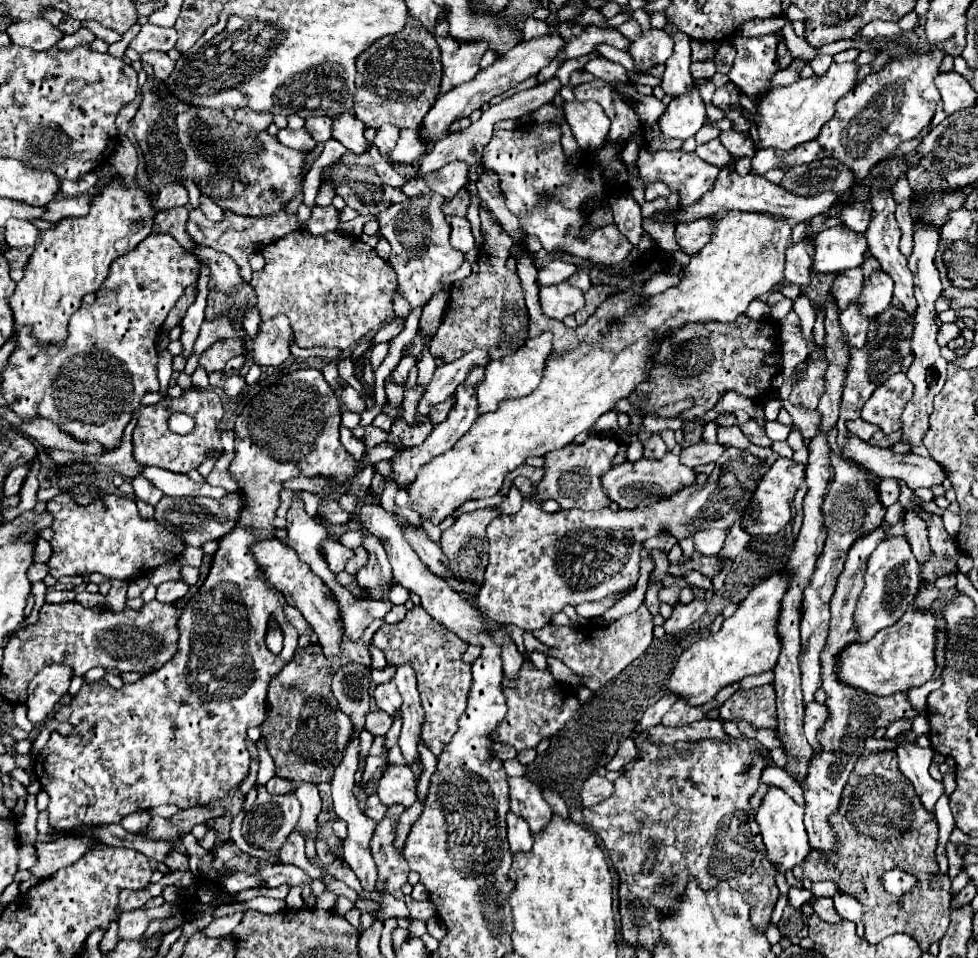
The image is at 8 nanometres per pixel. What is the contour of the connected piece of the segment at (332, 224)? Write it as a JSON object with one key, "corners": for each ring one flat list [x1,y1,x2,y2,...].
{"corners":[[330,204,330,206,316,206,312,210,312,218,306,224,306,230,310,234,326,234,326,232,334,232,338,228,340,220,338,220,338,210]]}

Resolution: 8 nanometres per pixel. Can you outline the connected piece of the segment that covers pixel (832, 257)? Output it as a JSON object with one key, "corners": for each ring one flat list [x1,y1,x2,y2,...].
{"corners":[[828,228,816,234,814,238,814,272,842,272,848,268,856,268,864,260,866,250,864,234,856,234,852,230]]}

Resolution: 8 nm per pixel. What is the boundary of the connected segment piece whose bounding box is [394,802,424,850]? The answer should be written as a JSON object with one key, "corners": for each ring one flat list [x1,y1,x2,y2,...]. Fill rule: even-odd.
{"corners":[[414,802,410,808,406,808,406,812,400,816,400,820,398,820,398,830,396,830,396,840,394,840,394,846,396,848,404,848,404,842,406,842,406,836,408,836,408,832,410,832,410,828,412,828,412,824,416,822,416,818,420,816,420,812,422,812,422,802]]}

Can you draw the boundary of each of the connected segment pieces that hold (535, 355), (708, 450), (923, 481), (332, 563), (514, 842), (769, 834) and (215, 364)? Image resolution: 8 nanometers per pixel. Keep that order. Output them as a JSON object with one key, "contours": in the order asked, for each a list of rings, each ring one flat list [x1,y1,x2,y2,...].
{"contours":[[[544,332,538,338,526,340,526,344,520,350,516,350,514,354,502,358,502,360,490,362,486,366,486,376,484,376,482,384,478,386,478,414,484,416,486,412,496,410,502,400,522,398,522,396,528,396,532,390,536,390,542,380,542,372,544,372,546,358,550,352,552,352,552,336,548,332]],[[698,442,698,444,692,444,692,446,688,446,688,448,682,450,680,462,682,462,684,466,696,468,696,466,700,466,700,464,716,462,722,454,724,454,724,444,706,444,706,442]],[[850,436,848,446,842,450,844,456,856,460,870,472,880,478,900,478,912,490,920,486,940,486,948,476,942,472,942,466,936,460,910,454,894,454,886,448,868,446,866,442]],[[326,538,326,542,322,542,322,552,326,556,330,570,336,574,346,568,346,562,350,558,354,558,354,550,346,548,338,538]],[[510,812,506,820,508,820,508,842,512,848,512,854,530,852,534,838,532,838,532,832,530,832,526,820,516,816,514,812]],[[770,786,770,792,764,796,764,800,762,800,762,804,756,812,756,820,758,820,760,834,762,834,764,844,766,844,768,860,774,864,774,868,780,874,786,874,794,866,802,864,804,858,810,852,802,818,804,818,804,808,800,804,796,804,784,790,780,790,776,786]],[[242,338,218,340,200,354,200,366,206,372,222,372,224,364,234,356,246,356,246,344,242,342]]]}

